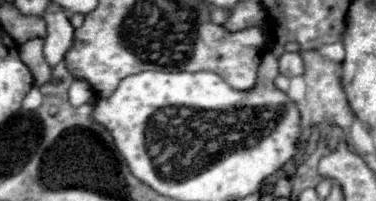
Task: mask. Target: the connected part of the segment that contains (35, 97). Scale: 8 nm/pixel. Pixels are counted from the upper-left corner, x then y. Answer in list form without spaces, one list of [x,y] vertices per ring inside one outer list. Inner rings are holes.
[[[34,86],[34,88],[30,90],[30,94],[26,96],[26,100],[22,102],[22,108],[24,108],[24,110],[36,110],[40,104],[42,104],[42,94],[40,94],[38,86]]]

